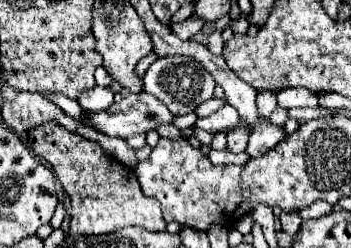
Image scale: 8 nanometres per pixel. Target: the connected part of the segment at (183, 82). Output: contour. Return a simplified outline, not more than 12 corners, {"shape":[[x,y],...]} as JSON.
{"shape":[[165,56],[143,90],[171,114],[213,98],[215,80],[191,56]]}

